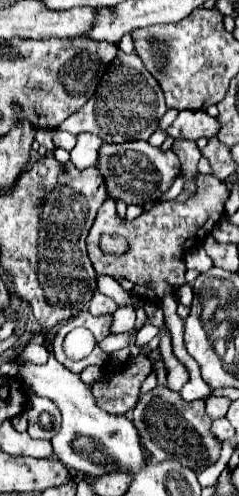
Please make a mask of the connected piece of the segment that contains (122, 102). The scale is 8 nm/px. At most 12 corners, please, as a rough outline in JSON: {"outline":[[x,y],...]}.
{"outline":[[119,50],[61,128],[147,140],[167,106],[141,58]]}

